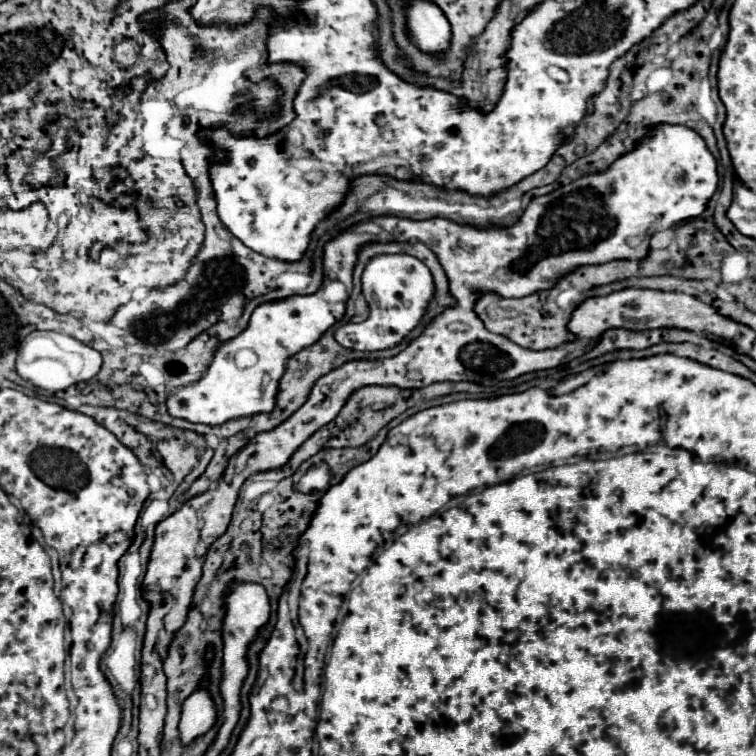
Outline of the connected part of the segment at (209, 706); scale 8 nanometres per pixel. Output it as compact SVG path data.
M208 678L184 700L180 718L180 742L184 746L194 744L198 736L204 736L216 724L216 706L208 692Z

